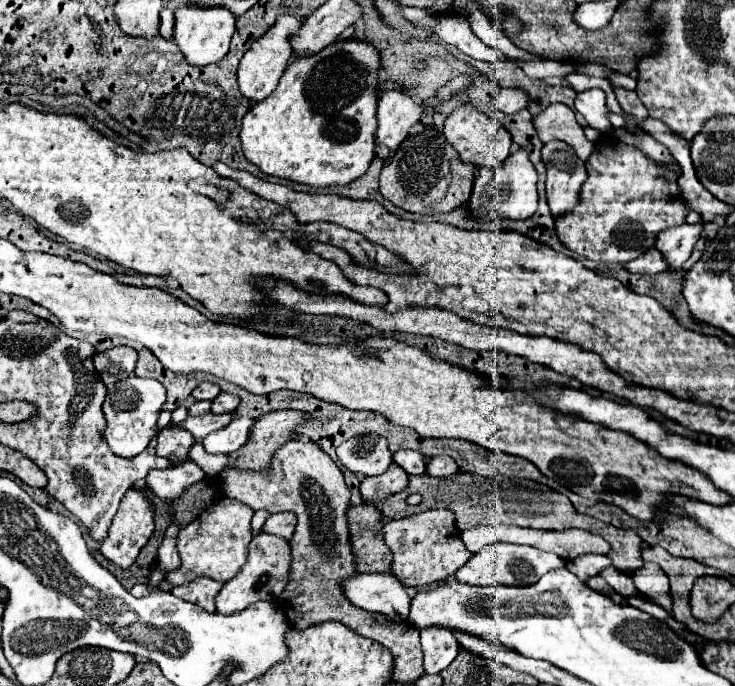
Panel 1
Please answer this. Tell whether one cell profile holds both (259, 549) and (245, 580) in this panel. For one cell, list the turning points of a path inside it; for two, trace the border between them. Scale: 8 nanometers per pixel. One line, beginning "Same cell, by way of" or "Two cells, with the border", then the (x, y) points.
Same cell, by way of (255, 565)

